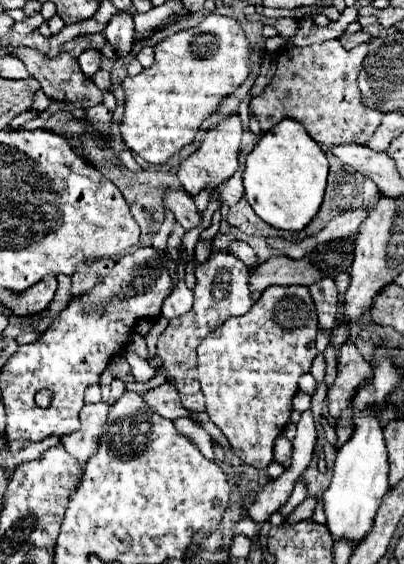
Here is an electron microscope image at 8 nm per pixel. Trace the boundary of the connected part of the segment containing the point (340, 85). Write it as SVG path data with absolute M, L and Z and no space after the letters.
M338 38L326 40L322 44L312 44L304 48L282 48L276 52L276 74L260 96L254 96L250 102L250 116L260 122L260 128L266 132L270 126L276 126L282 118L294 118L304 124L308 134L318 144L364 144L374 136L374 130L380 126L384 112L368 108L362 102L358 88L358 72L366 58L368 44L358 44L352 50L346 50Z

